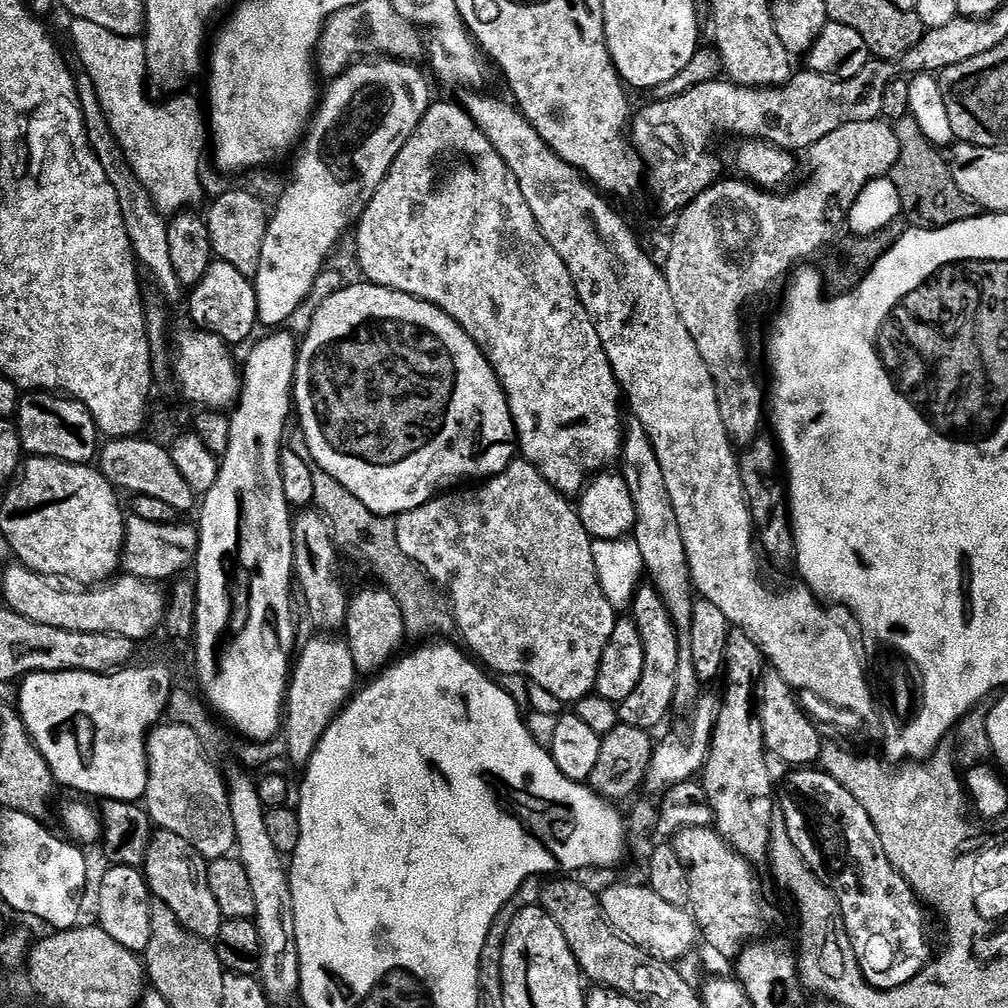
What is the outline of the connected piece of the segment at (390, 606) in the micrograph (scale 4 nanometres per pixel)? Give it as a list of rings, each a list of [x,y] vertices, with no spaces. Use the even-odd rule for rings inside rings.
[[[383,586],[375,587],[351,593],[348,601],[348,617],[344,623],[350,654],[354,654],[354,666],[360,674],[379,673],[397,659],[398,653],[405,647],[403,644],[404,640],[406,641],[406,633],[402,609],[398,607],[394,594],[390,594]]]

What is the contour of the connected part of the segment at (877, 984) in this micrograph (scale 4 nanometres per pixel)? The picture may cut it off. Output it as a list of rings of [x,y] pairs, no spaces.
[[[804,766],[792,770],[784,789],[778,792],[778,810],[782,817],[785,833],[794,842],[798,854],[806,858],[806,866],[814,874],[818,874],[820,882],[830,888],[838,898],[844,929],[848,932],[850,942],[854,946],[854,954],[864,971],[864,977],[870,986],[889,992],[892,988],[910,982],[933,959],[932,948],[928,945],[928,916],[925,905],[916,891],[906,882],[906,878],[897,870],[890,858],[886,858],[886,850],[882,850],[882,838],[878,838],[878,830],[874,830],[874,822],[870,822],[870,814],[862,810],[862,802],[842,786],[828,772],[816,766]]]

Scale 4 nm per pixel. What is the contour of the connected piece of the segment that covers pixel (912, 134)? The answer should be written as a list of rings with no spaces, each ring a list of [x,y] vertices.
[[[907,115],[895,121],[894,127],[900,143],[900,157],[891,170],[890,179],[896,183],[900,210],[905,217],[908,215],[909,222],[920,228],[951,229],[962,220],[973,220],[975,216],[981,215],[981,208],[966,198],[962,190],[958,190],[945,153],[927,140],[918,122]]]

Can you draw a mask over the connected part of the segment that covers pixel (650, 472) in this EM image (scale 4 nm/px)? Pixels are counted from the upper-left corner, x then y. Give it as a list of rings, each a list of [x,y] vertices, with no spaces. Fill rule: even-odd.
[[[634,418],[627,421],[624,429],[624,444],[620,448],[619,463],[624,464],[622,475],[634,498],[634,510],[636,511],[634,538],[638,542],[638,550],[642,550],[644,571],[651,585],[656,587],[666,602],[666,608],[670,610],[672,621],[680,633],[675,707],[677,709],[686,707],[685,709],[687,709],[689,706],[695,705],[702,692],[700,679],[694,670],[694,654],[690,652],[694,603],[692,574],[686,558],[686,546],[682,542],[682,530],[678,530],[678,518],[674,514],[674,505],[670,502],[670,494],[666,490],[666,477],[662,474],[662,465],[658,462],[658,454],[654,454],[654,446],[650,442],[646,430],[642,430],[642,422],[638,422]]]

